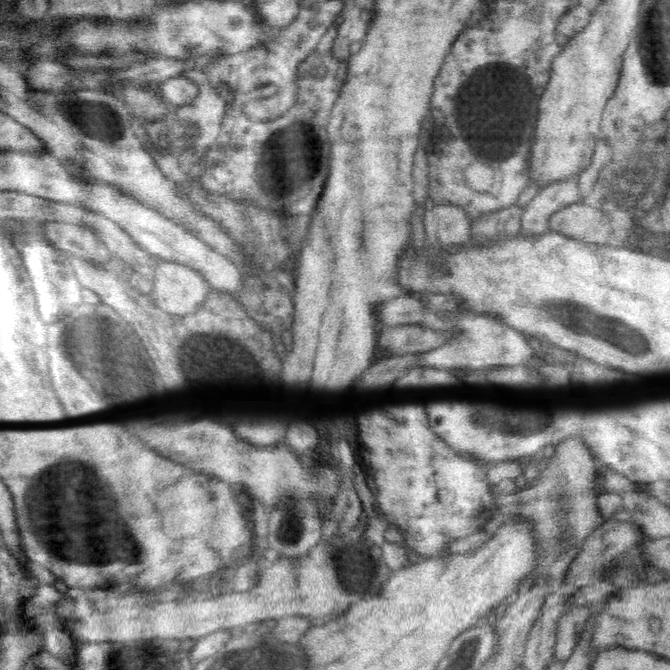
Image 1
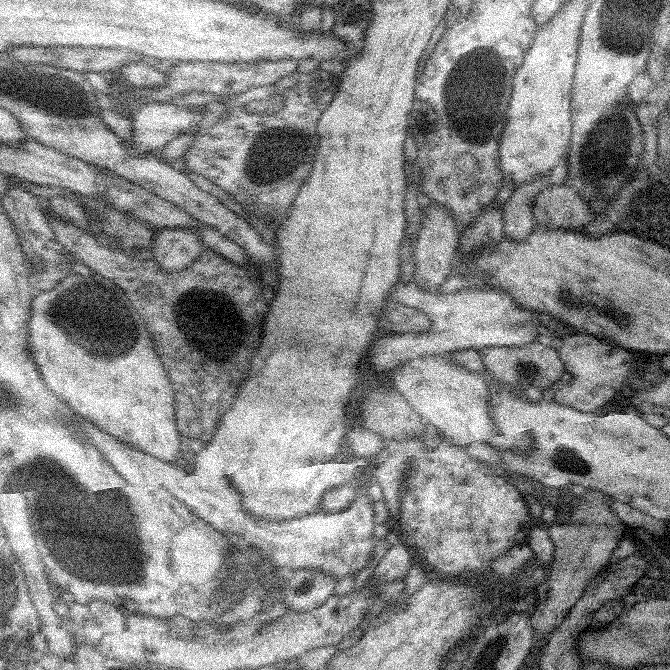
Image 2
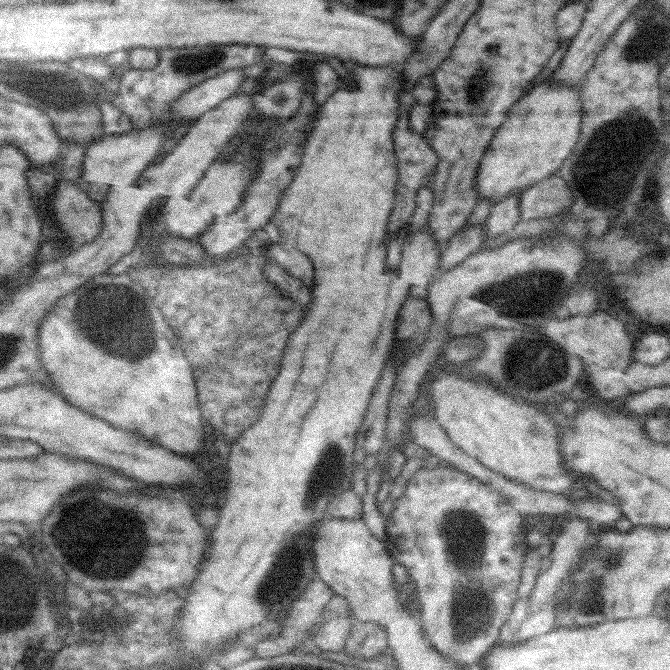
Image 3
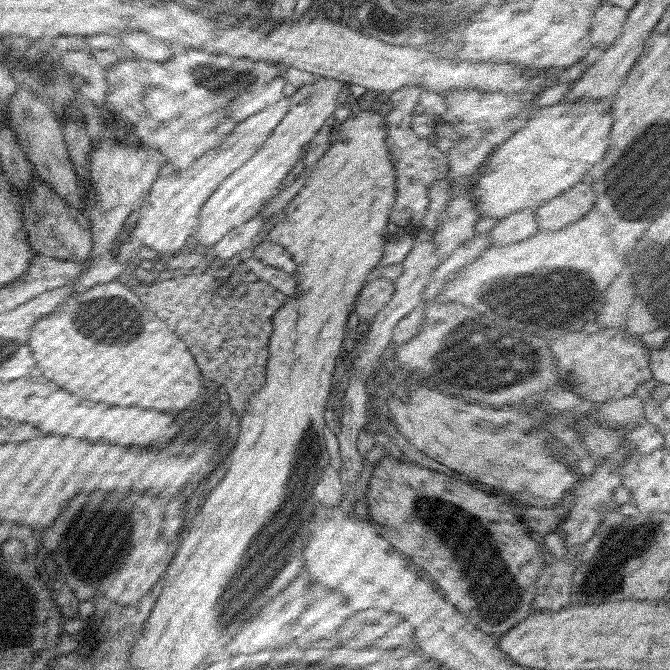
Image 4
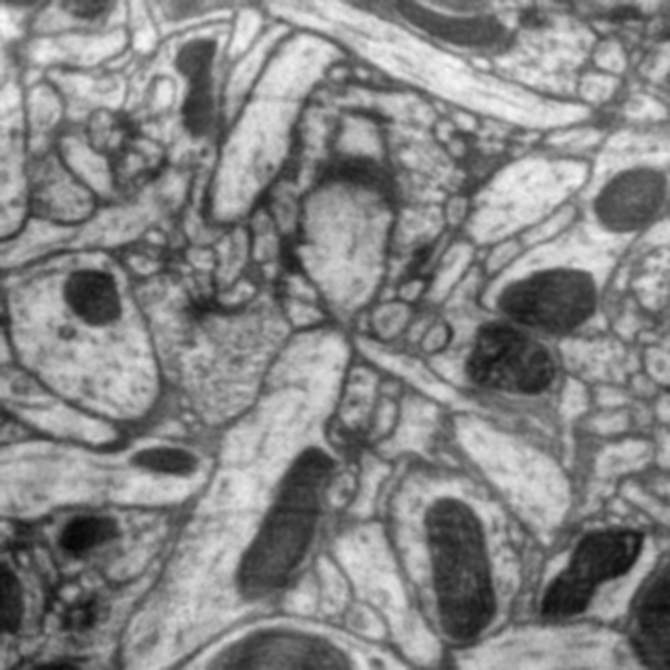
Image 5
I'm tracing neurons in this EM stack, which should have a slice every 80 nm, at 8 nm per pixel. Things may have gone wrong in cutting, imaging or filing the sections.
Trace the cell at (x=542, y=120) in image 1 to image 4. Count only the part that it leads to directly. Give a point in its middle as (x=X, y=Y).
(x=555, y=152)

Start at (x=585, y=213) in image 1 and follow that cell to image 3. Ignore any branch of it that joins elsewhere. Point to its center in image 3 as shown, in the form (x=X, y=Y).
(x=550, y=197)

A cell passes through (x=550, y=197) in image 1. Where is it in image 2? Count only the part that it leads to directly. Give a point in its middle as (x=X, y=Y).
(x=518, y=214)

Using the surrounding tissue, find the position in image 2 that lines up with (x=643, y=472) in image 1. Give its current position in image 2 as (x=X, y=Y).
(x=668, y=511)

